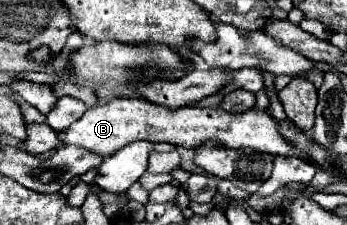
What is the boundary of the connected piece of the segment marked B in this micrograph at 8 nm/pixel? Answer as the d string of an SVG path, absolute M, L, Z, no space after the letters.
M118 97L108 101L106 105L90 107L82 119L78 119L68 131L60 133L62 143L86 147L98 155L110 157L124 145L132 141L152 141L152 143L172 143L176 147L198 149L206 143L214 143L226 149L256 149L268 155L298 155L306 159L300 151L294 151L290 143L282 141L278 135L278 125L268 115L268 111L248 109L244 113L226 113L218 107L182 107L176 111L168 111L164 107L152 105L138 97Z

